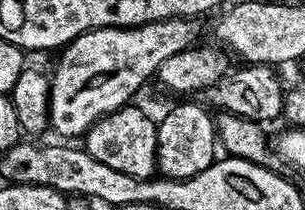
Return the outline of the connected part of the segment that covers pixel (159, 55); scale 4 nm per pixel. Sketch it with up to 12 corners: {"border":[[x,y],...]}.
{"border":[[191,18],[85,31],[59,52],[49,126],[85,136],[162,62]]}

